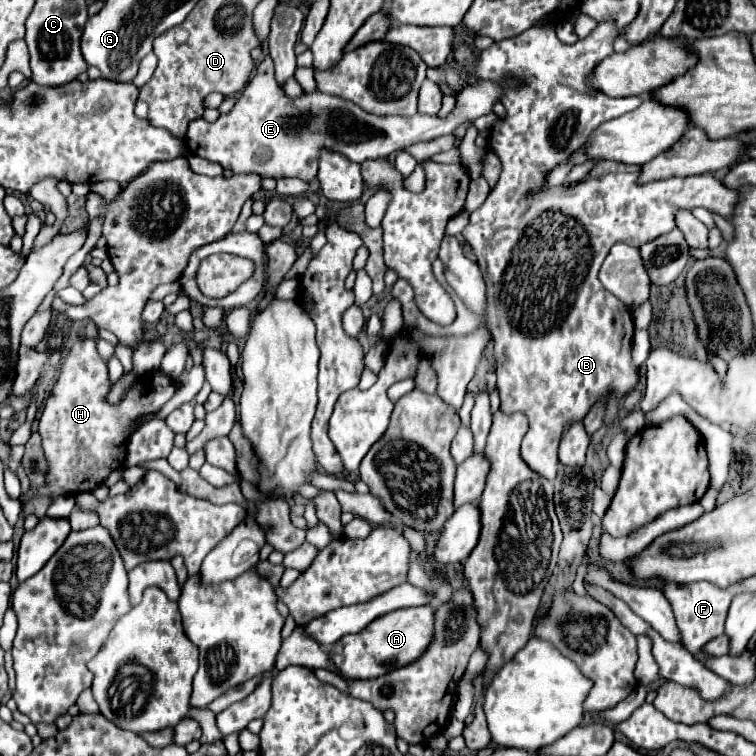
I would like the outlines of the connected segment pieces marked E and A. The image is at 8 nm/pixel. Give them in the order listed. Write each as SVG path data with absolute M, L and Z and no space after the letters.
M267 54L263 58L263 62L257 66L257 72L251 78L251 82L245 86L245 90L237 98L233 110L229 114L219 116L213 124L205 122L203 118L193 120L189 124L187 134L185 134L185 144L193 154L197 154L205 160L211 160L211 162L219 162L223 168L229 168L233 174L259 174L261 178L275 178L275 180L279 180L279 178L301 178L305 182L311 182L319 170L321 150L339 152L341 156L345 156L357 164L371 160L371 158L385 158L393 152L405 150L411 144L427 142L427 140L435 140L439 136L451 134L465 120L475 120L483 114L489 114L491 106L501 98L501 90L503 88L499 88L493 82L479 82L479 86L467 86L457 96L457 108L445 120L437 118L437 116L423 116L423 114L415 114L409 118L373 116L369 112L365 112L361 106L353 104L351 100L345 100L341 96L329 96L329 94L319 92L319 90L303 92L297 98L285 96L283 88L275 80L273 60Z
M431 604L417 608L403 608L379 616L361 632L339 638L327 650L329 660L335 666L335 672L343 680L367 680L367 678L383 676L395 668L407 666L409 662L419 658L429 646L429 642L433 640L433 612L435 608Z

